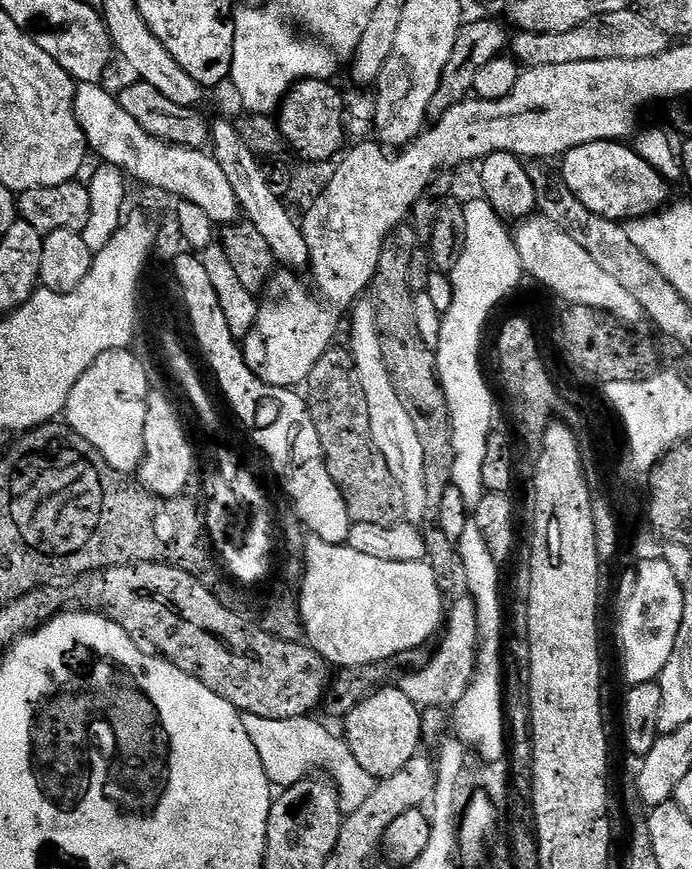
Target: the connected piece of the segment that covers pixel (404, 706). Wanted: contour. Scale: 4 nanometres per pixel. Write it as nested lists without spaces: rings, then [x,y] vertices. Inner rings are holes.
[[[384,686],[377,690],[360,705],[354,706],[348,716],[343,717],[342,724],[344,724],[342,739],[350,746],[352,756],[358,758],[362,770],[366,770],[366,774],[371,776],[383,778],[394,774],[397,770],[402,770],[402,766],[406,766],[406,762],[410,762],[410,758],[414,758],[421,751],[421,709],[417,708],[414,702],[410,702],[410,698],[406,698],[406,694],[402,694],[398,686]]]

